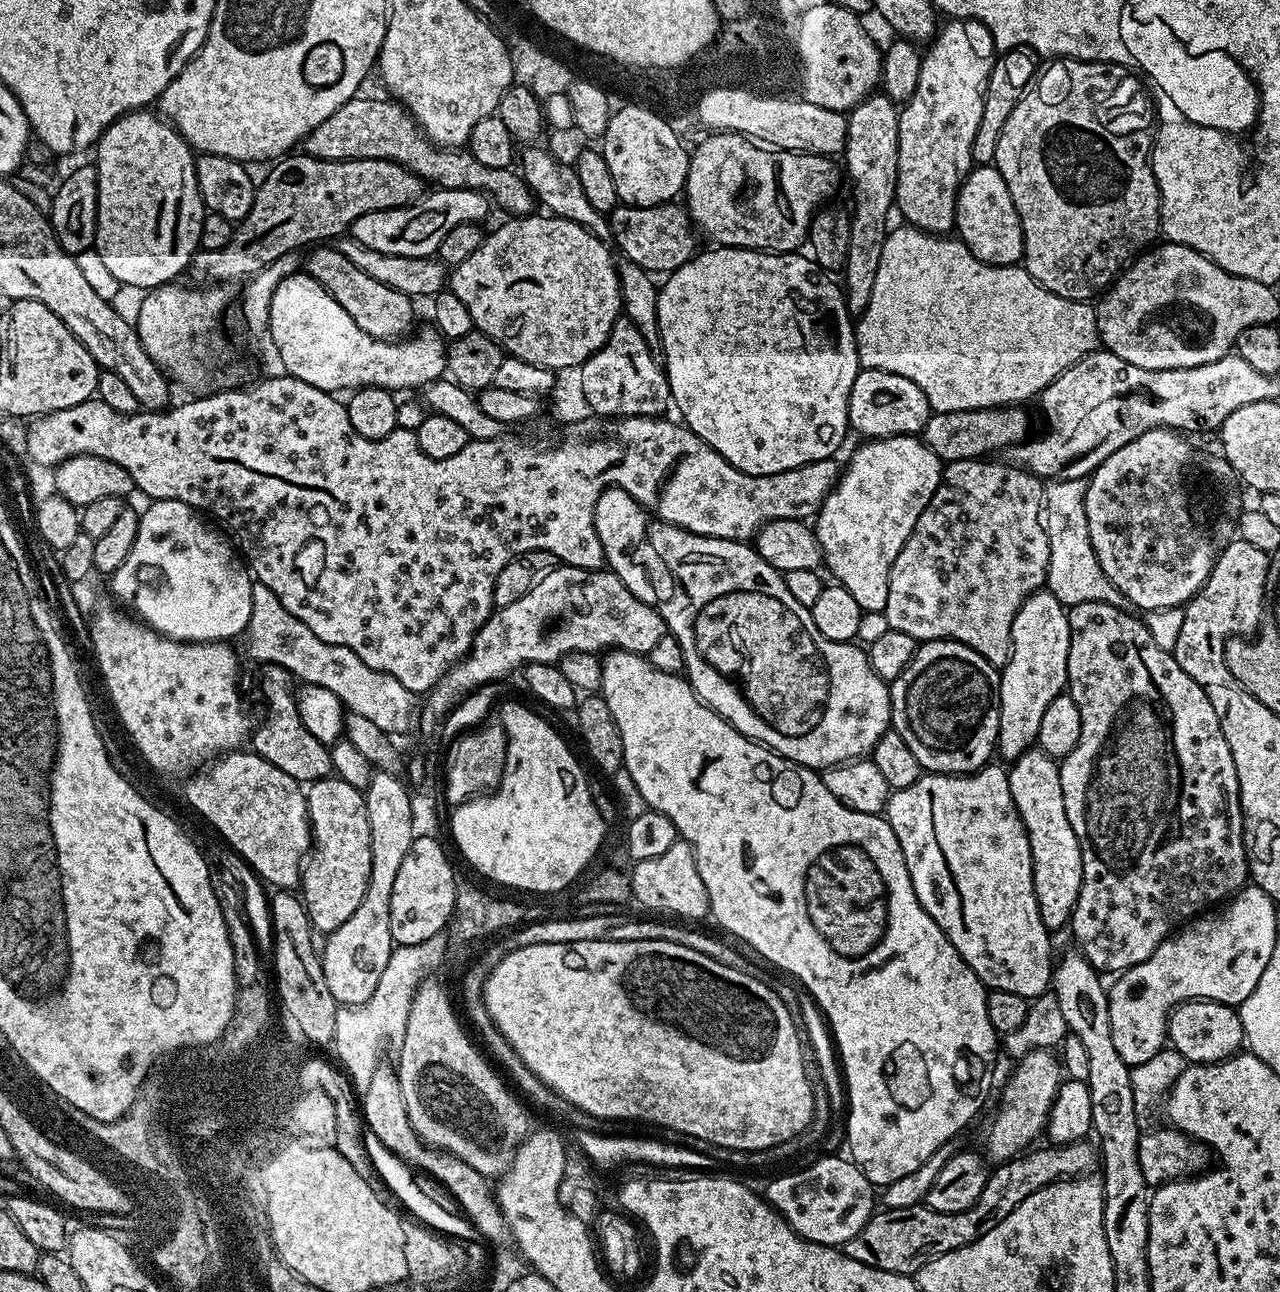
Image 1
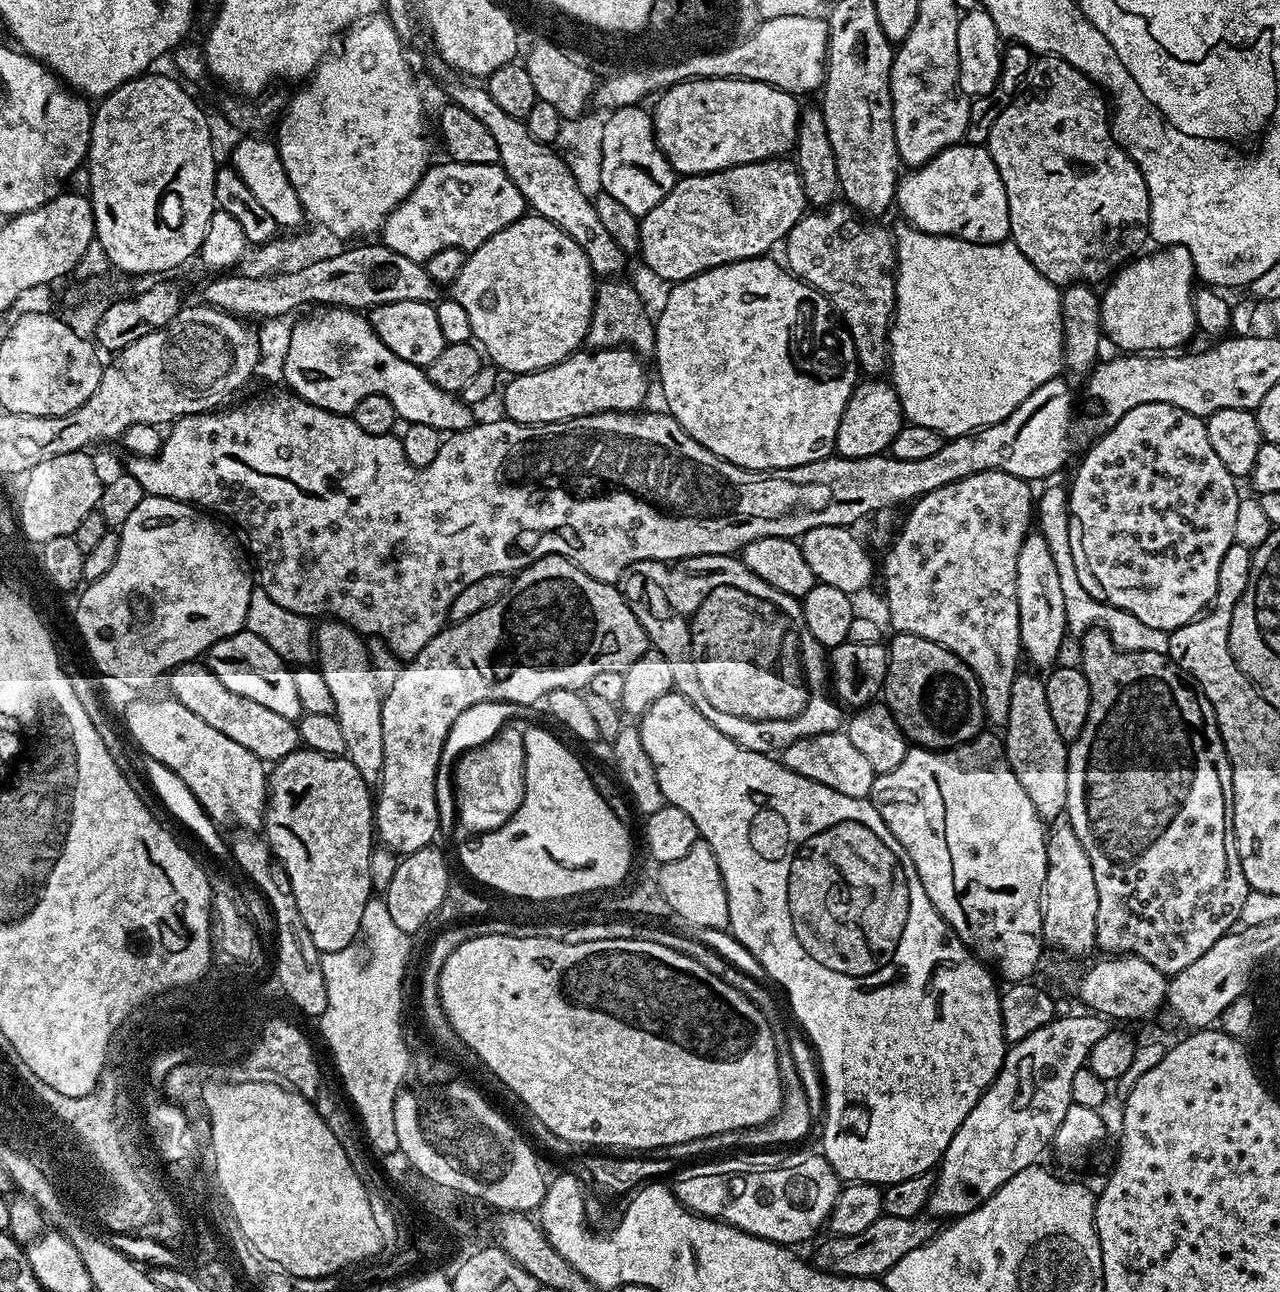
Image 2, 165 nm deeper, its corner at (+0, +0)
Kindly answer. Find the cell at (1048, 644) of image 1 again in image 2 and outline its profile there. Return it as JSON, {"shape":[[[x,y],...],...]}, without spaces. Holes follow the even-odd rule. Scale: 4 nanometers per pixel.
{"shape":[[[1038,530],[1029,531],[1027,538],[1022,542],[1022,550],[1018,550],[1018,618],[1020,619],[1020,646],[1023,655],[1033,664],[1031,667],[1048,670],[1057,663],[1060,656],[1060,647],[1064,644],[1064,636],[1068,632],[1066,622],[1066,605],[1062,599],[1062,585],[1058,582],[1058,569],[1054,566],[1054,554],[1050,554],[1050,546],[1046,546],[1046,538]]]}

